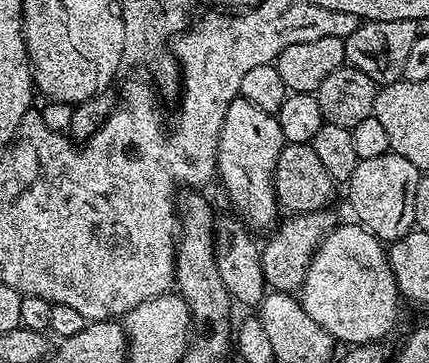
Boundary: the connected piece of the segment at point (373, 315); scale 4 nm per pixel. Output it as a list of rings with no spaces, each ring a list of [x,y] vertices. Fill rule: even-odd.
[[[356,222],[338,223],[318,244],[305,275],[305,284],[300,290],[299,299],[303,310],[307,310],[311,319],[319,322],[319,326],[323,326],[323,330],[327,330],[327,334],[331,334],[334,341],[341,343],[342,340],[345,346],[384,341],[384,336],[397,324],[397,300],[399,301],[395,274],[389,265],[386,245]]]

